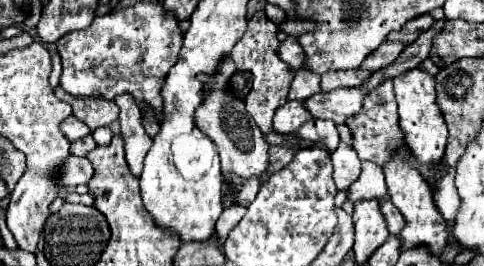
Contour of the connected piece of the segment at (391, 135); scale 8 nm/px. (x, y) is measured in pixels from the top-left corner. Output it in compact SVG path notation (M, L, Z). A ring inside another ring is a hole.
M384 81L384 85L378 85L364 97L364 109L356 117L348 117L346 121L350 133L352 133L352 147L358 153L362 161L372 161L380 167L388 163L392 153L400 149L404 143L404 133L398 127L398 113L396 113L396 101L392 95L392 81Z

